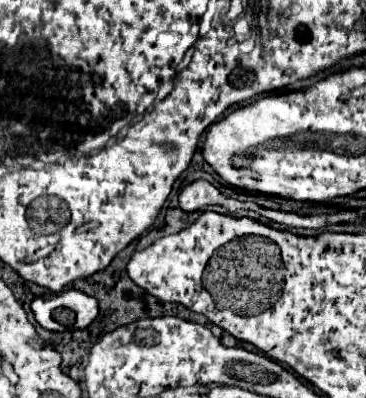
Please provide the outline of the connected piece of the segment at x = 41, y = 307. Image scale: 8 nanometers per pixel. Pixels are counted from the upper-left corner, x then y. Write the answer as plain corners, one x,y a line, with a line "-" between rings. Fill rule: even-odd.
74,288
62,294
38,296
32,300
30,308
36,322
52,332
60,332
60,324
66,328
86,328
98,316
96,298

